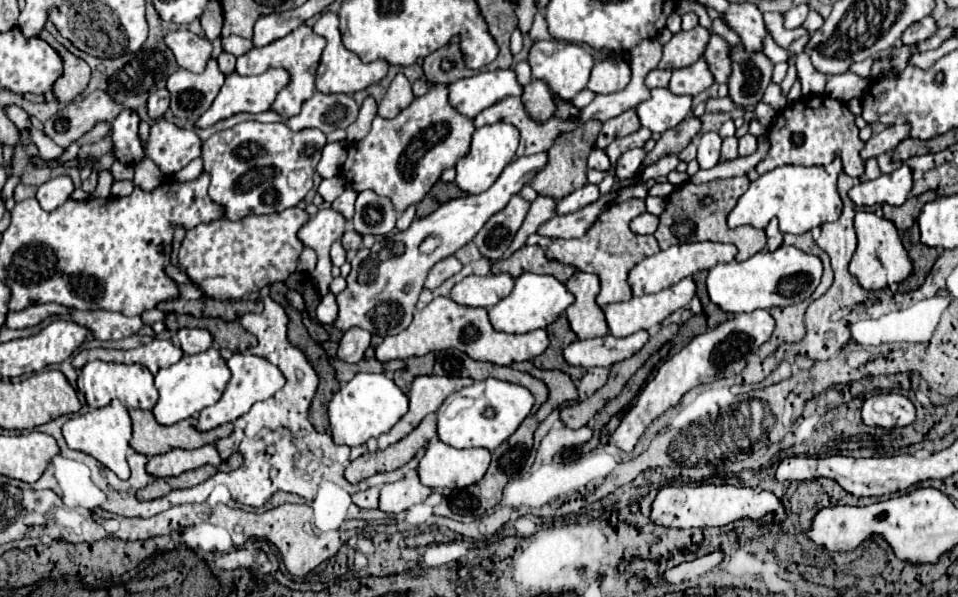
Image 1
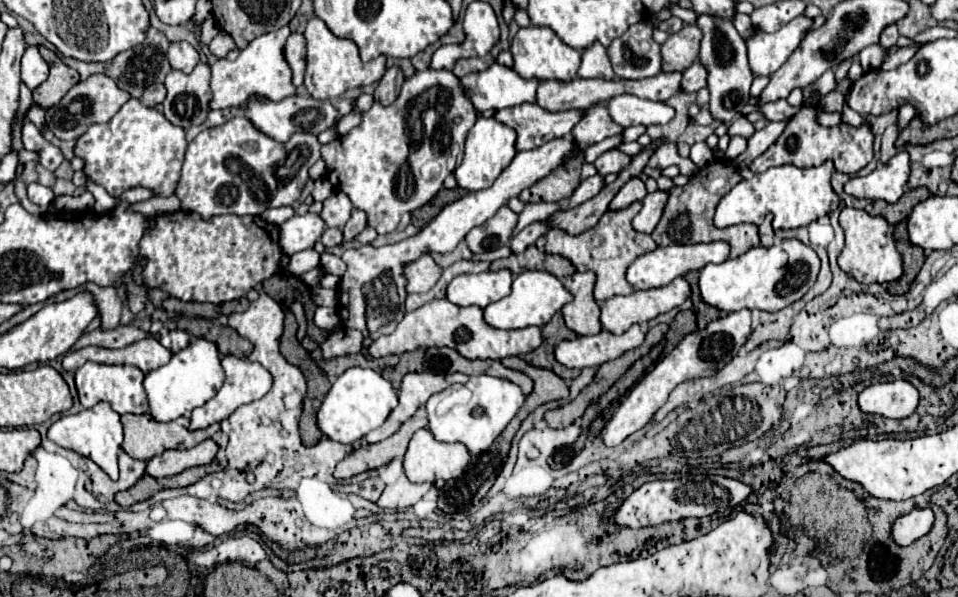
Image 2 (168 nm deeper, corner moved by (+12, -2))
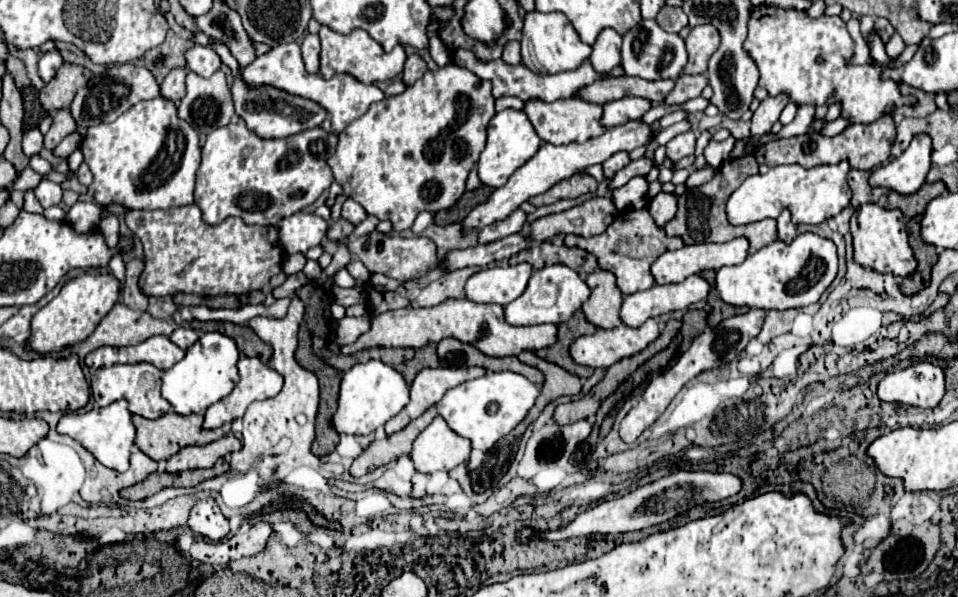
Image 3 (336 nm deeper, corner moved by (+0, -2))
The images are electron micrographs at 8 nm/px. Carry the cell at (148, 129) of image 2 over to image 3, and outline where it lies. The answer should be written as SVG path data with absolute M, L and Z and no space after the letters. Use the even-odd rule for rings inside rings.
M155 97L133 105L113 123L91 127L81 143L95 181L89 195L101 205L121 203L127 209L169 209L193 203L195 171L201 165L199 135L177 117L169 99Z

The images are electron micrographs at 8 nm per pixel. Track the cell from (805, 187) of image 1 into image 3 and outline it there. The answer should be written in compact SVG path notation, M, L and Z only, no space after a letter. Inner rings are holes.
M841 161L837 165L821 165L813 169L803 169L801 165L779 165L771 167L765 175L757 173L747 177L741 187L727 201L727 219L731 225L747 225L767 217L777 217L781 209L791 211L791 221L795 225L819 225L837 213L841 213L851 201L851 189L847 185L849 163Z

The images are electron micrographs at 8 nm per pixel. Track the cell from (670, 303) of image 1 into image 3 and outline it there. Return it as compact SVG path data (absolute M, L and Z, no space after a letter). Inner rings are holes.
M691 275L675 285L653 285L647 291L623 297L619 317L627 327L641 327L651 317L687 309L691 303L703 301L707 293L709 283L701 275Z

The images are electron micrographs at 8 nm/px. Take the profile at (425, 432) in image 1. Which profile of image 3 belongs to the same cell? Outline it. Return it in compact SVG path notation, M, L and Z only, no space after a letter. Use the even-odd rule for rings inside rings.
M429 407L421 417L413 419L403 431L393 433L381 441L373 441L351 465L349 473L353 477L361 477L381 465L387 465L395 459L399 459L401 455L409 455L413 449L413 441L417 439L417 435L437 417L437 409Z

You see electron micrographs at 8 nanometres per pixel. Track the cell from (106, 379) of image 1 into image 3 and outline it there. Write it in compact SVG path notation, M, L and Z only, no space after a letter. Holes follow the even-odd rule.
M135 363L135 365L111 365L101 367L91 377L91 391L93 399L99 407L105 407L117 399L125 399L129 403L129 411L135 415L143 415L147 419L157 419L171 411L171 405L161 397L161 375L163 371L151 363Z

